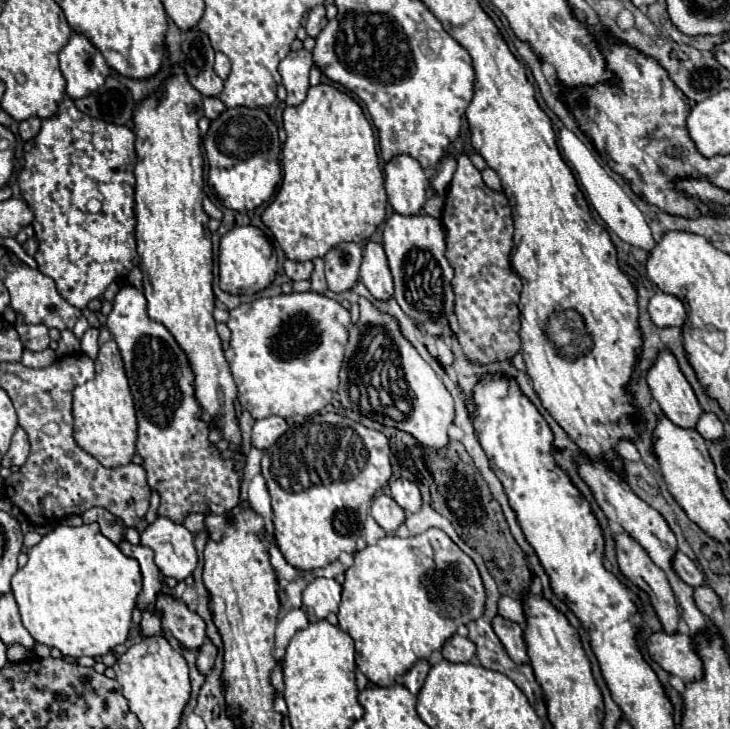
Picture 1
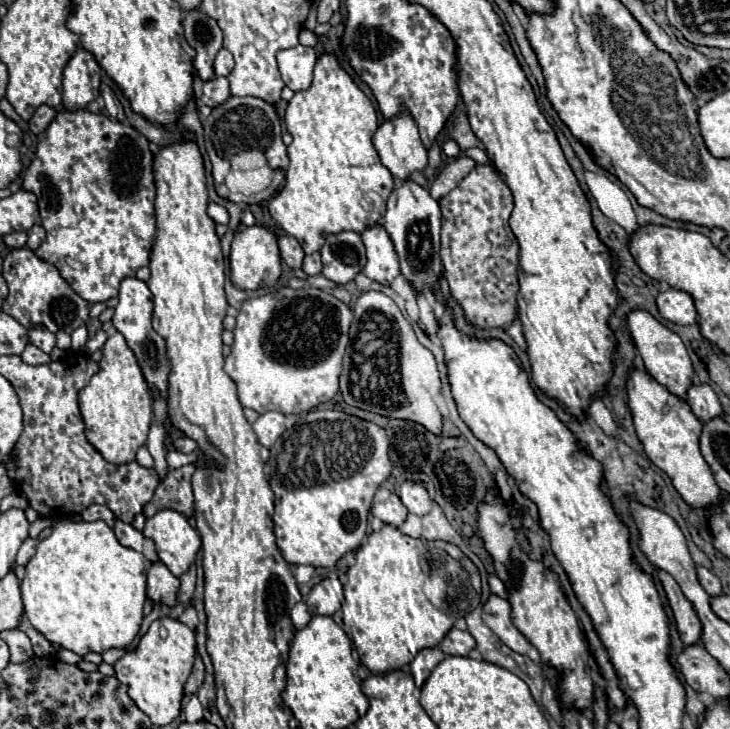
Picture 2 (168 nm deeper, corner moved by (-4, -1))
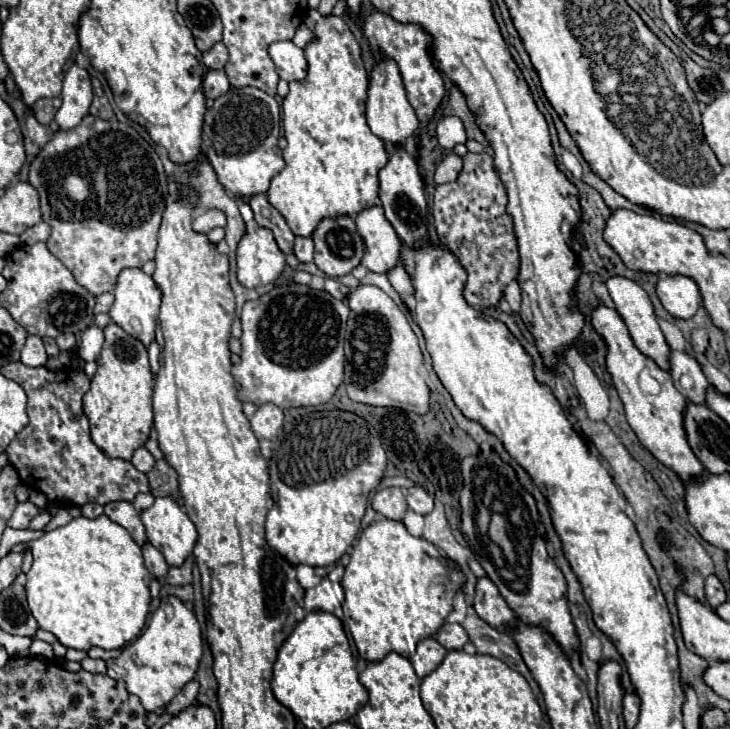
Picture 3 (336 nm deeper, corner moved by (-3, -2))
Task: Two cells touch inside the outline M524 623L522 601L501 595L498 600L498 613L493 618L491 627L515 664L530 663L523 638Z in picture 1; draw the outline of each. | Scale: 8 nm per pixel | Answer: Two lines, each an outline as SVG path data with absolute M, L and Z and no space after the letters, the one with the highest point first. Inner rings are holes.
M501 595L499 598L498 614L511 622L516 622L516 624L523 626L525 623L522 601L510 598L510 596Z
M497 613L491 622L491 627L515 664L530 663L524 643L522 625L511 622Z

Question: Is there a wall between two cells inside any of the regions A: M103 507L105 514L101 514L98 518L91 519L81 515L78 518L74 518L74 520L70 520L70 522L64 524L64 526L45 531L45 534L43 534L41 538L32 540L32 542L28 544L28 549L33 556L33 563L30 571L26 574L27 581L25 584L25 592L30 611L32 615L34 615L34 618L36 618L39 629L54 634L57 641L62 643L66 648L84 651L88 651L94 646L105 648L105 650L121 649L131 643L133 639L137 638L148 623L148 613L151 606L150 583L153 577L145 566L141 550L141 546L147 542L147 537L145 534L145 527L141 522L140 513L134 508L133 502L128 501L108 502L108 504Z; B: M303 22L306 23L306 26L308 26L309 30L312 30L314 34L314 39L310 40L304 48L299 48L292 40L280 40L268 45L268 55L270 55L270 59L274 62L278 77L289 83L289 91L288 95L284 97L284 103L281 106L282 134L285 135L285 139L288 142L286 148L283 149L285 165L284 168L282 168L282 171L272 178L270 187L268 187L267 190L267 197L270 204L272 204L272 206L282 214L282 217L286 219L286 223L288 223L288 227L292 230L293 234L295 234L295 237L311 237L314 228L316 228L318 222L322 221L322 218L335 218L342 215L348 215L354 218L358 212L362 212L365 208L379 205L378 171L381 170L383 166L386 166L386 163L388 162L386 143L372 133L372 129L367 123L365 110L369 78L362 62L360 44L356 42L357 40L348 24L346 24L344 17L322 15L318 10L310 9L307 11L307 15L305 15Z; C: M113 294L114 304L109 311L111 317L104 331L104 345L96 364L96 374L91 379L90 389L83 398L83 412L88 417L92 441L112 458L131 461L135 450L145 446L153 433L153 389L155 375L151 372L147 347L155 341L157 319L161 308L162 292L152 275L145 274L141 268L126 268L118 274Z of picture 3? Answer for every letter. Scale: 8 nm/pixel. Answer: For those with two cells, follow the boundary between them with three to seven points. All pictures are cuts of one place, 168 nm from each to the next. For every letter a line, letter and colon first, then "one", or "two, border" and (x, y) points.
A: two, border (105, 512), (112, 520), (121, 525), (140, 547)
B: two, border (303, 48), (302, 51), (307, 61), (306, 75), (301, 79), (288, 82)
C: two, border (111, 321), (117, 323), (127, 333), (137, 337), (146, 347)

